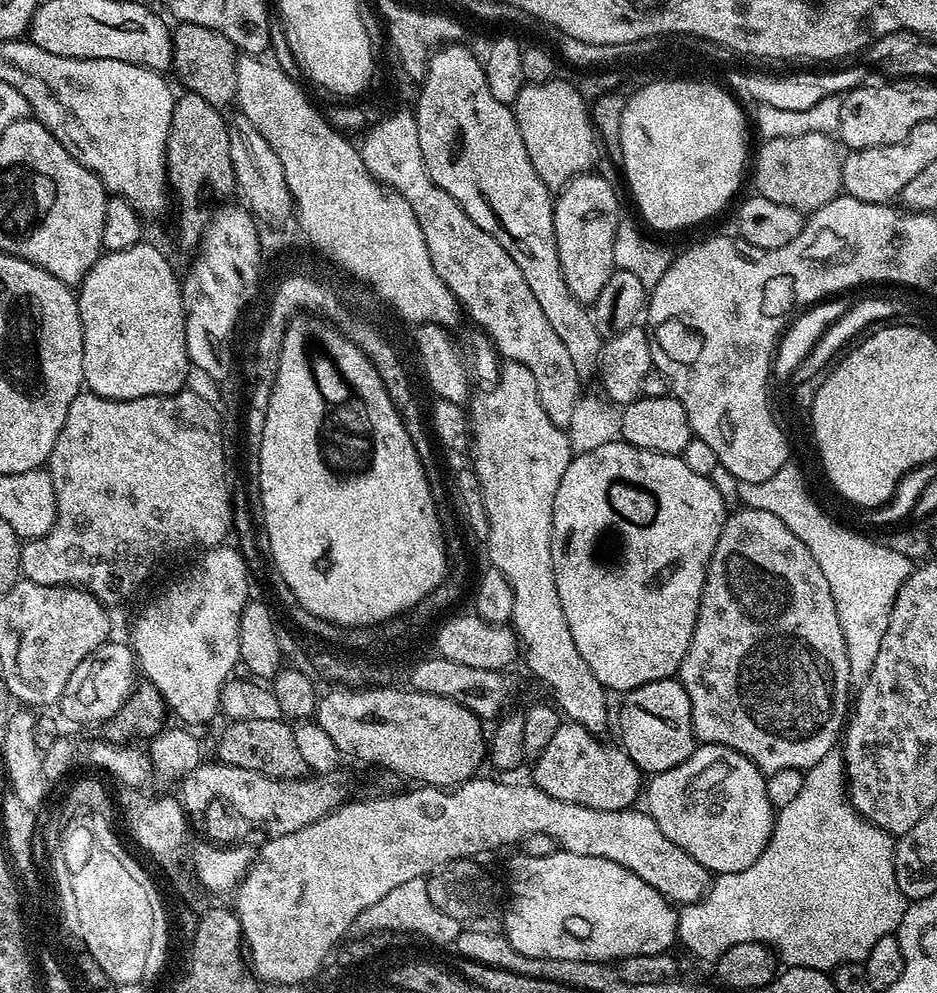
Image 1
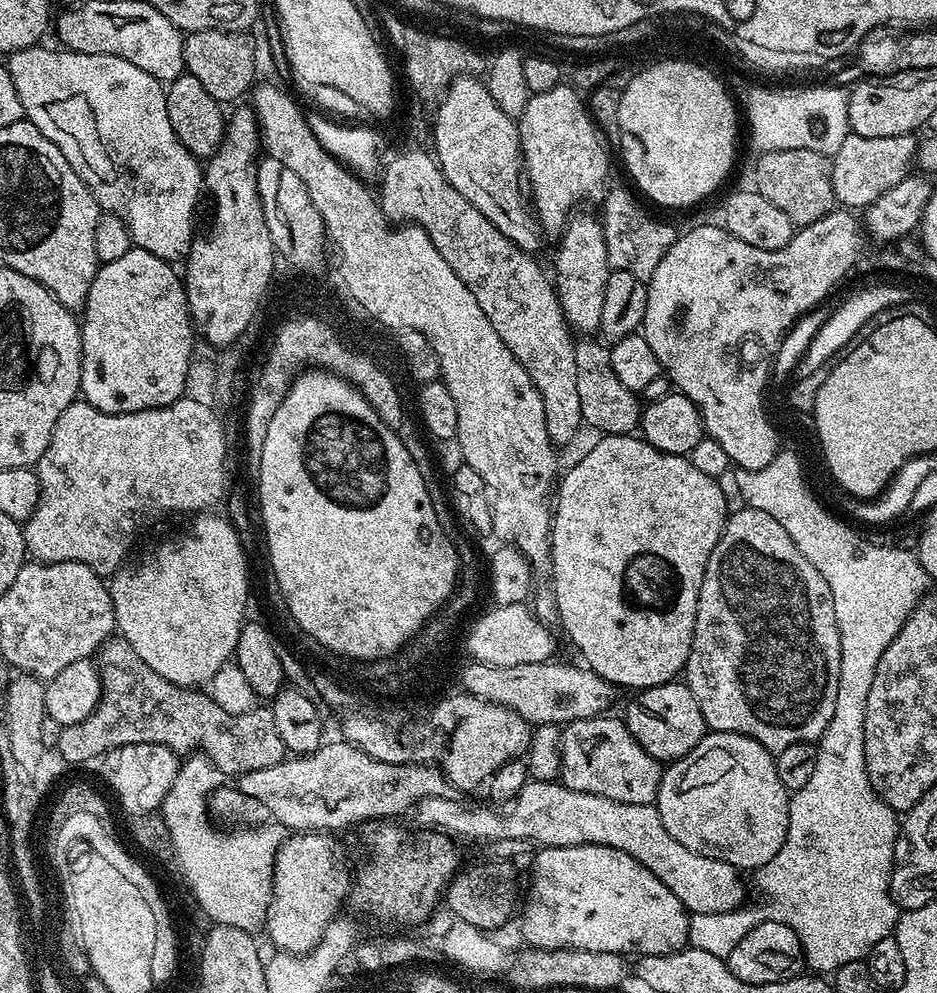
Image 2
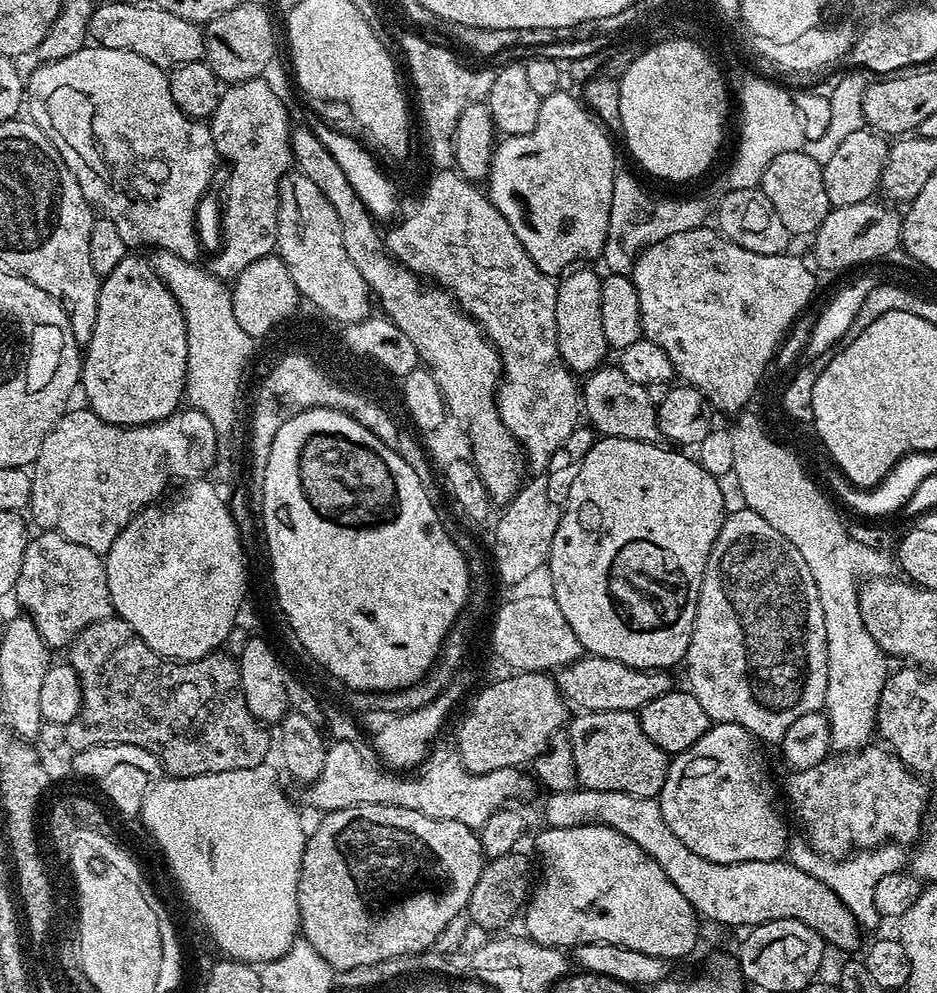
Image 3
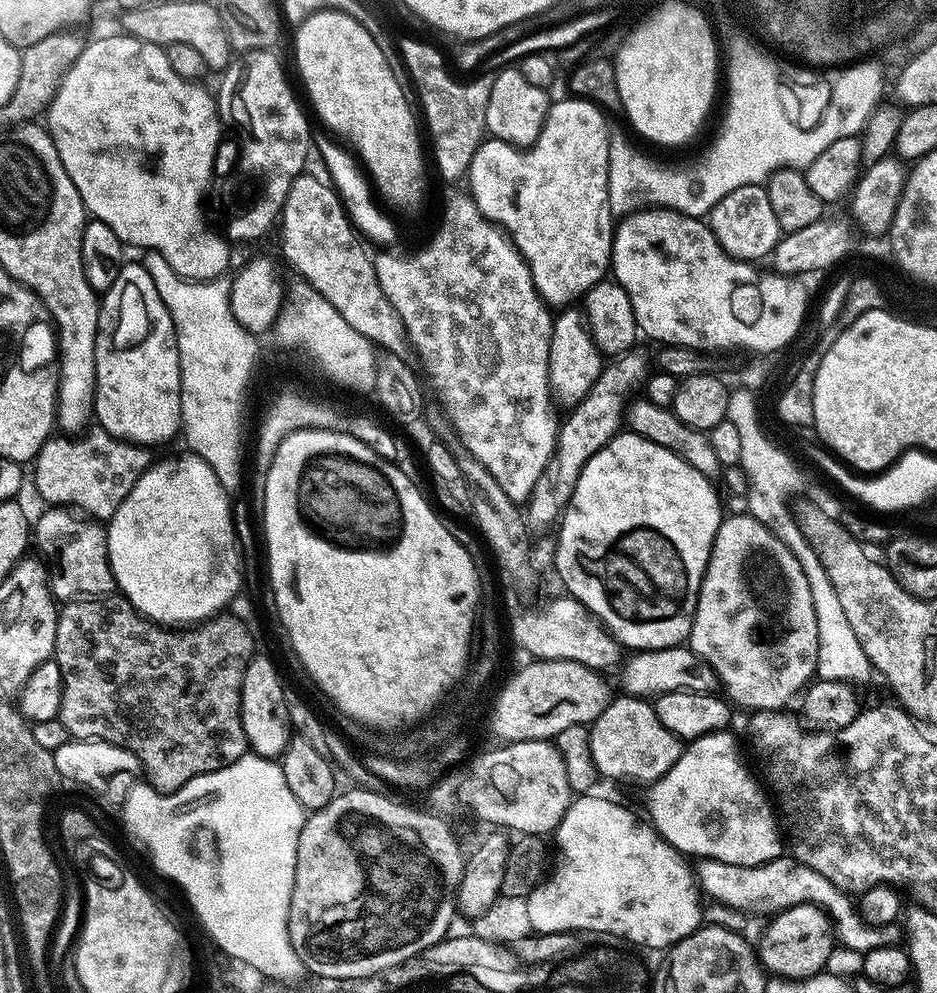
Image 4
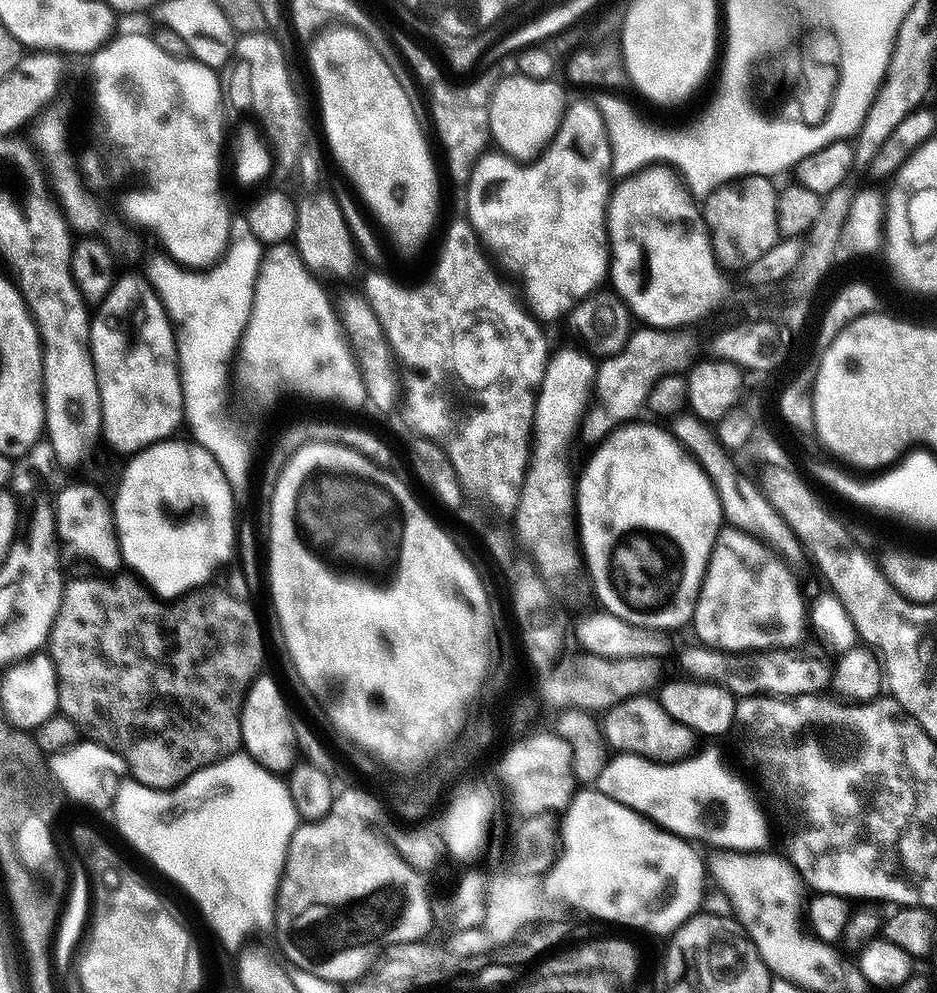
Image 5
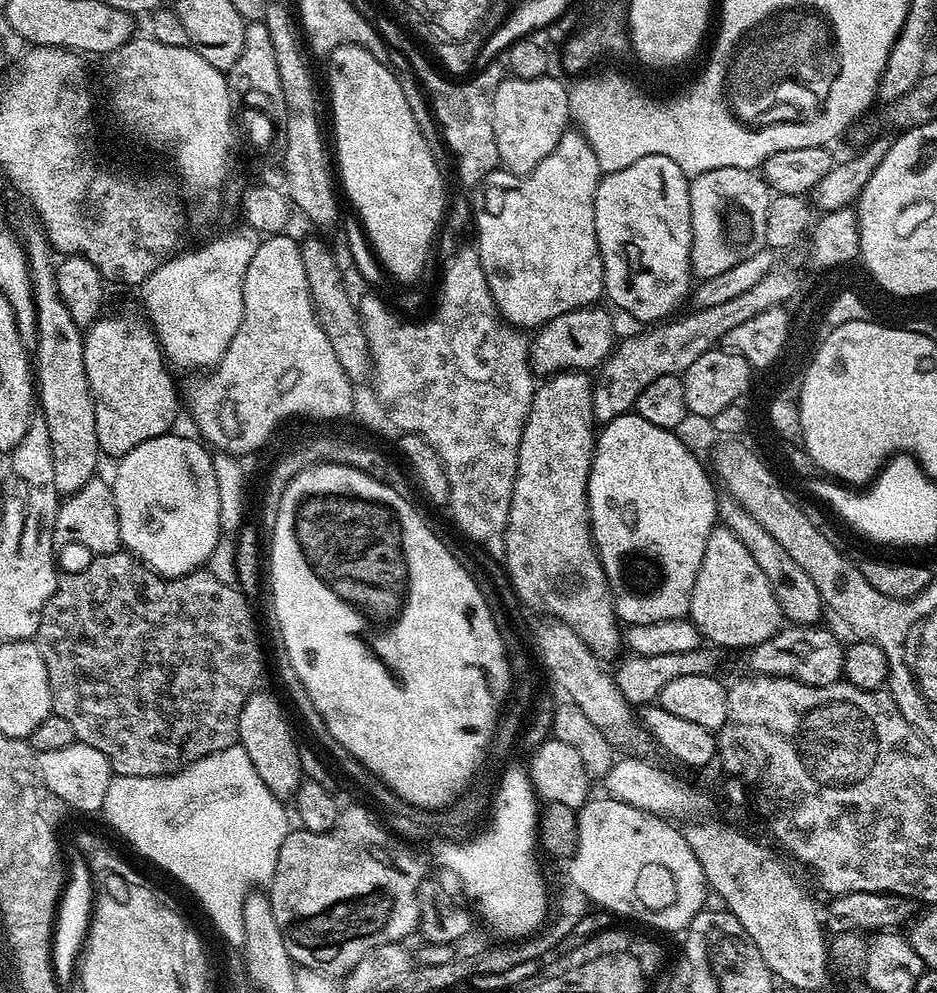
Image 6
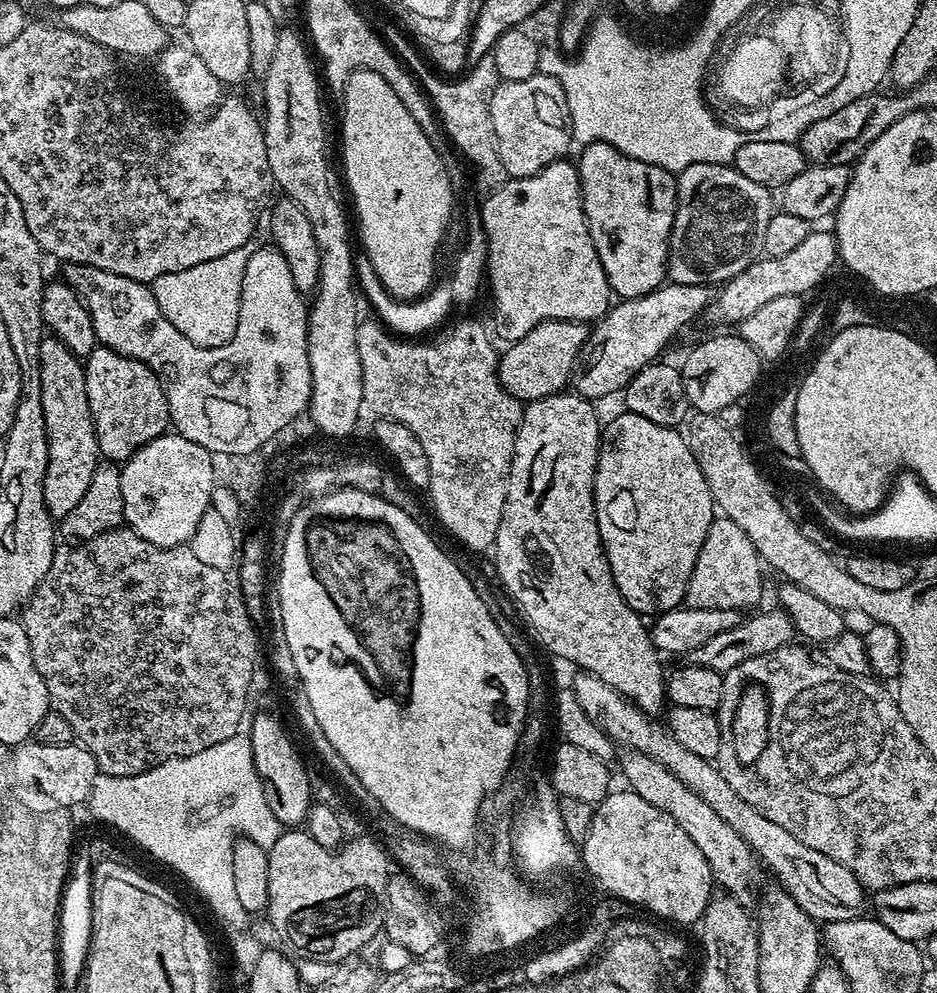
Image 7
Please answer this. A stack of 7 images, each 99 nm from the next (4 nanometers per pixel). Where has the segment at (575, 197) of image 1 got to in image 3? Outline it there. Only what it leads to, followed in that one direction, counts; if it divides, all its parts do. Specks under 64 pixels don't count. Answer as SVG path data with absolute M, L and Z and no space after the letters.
M573 267L559 277L556 286L554 322L558 334L558 352L573 374L595 372L605 363L604 355L610 352L602 327L602 276L588 268L591 267Z

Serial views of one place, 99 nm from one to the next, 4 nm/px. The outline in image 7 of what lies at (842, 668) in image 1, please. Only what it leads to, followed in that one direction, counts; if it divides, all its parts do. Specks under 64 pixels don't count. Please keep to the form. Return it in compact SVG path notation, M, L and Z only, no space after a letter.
M717 515L706 530L706 538L700 547L698 562L694 562L694 570L690 574L690 582L684 595L684 604L690 608L746 610L751 604L756 604L760 600L760 568L762 569L761 558L756 552L754 542L746 538L746 530L742 530L742 526L738 526L738 522L734 522L729 516Z

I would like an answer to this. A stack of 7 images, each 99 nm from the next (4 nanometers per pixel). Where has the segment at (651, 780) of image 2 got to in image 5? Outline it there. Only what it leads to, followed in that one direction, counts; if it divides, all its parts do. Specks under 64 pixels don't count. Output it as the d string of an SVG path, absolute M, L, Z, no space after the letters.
M648 694L623 700L603 713L602 731L605 745L613 753L639 756L642 760L658 764L675 764L678 760L685 760L693 755L698 744L696 733L680 722L674 722L666 710L662 710L659 699Z

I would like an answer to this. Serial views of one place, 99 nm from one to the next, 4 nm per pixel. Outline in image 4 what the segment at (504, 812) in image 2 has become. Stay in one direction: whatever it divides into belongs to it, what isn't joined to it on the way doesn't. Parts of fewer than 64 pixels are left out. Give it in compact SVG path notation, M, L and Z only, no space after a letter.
M782 854L776 860L759 864L753 868L750 866L734 866L733 864L718 862L717 860L697 859L695 864L694 877L699 891L707 899L709 896L710 899L717 900L718 903L725 904L726 907L733 908L736 912L749 912L752 916L771 918L777 912L785 912L786 909L793 908L799 904L812 904L816 908L822 909L825 915L828 916L828 919L832 921L832 931L835 939L839 943L841 940L852 952L863 954L870 950L890 948L901 943L902 928L899 923L867 924L862 918L857 901L849 893L842 891L838 886L834 886L834 882L830 882L830 878L822 878L822 874L818 874L818 870L810 870L810 866L799 864L797 860L792 859L791 855Z

